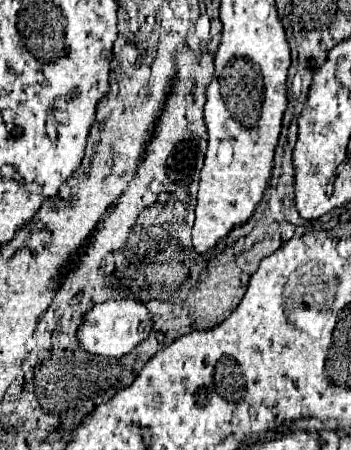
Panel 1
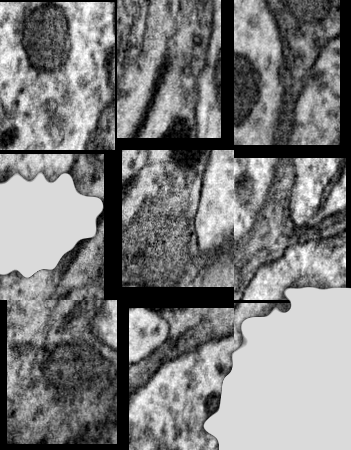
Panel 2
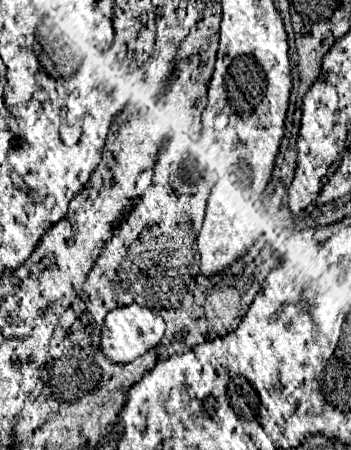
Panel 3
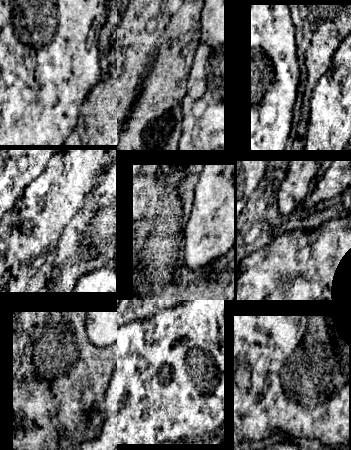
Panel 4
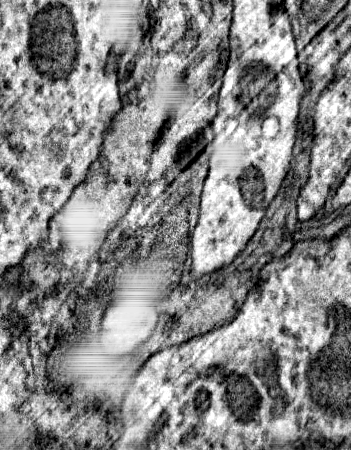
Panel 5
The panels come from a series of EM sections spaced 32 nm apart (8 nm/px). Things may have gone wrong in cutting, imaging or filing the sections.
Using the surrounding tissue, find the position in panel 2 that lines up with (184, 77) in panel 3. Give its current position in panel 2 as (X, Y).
(177, 70)

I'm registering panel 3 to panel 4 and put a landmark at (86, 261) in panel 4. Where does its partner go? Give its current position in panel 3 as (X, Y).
(118, 298)

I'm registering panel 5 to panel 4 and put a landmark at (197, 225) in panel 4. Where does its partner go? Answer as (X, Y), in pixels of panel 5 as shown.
(204, 230)

